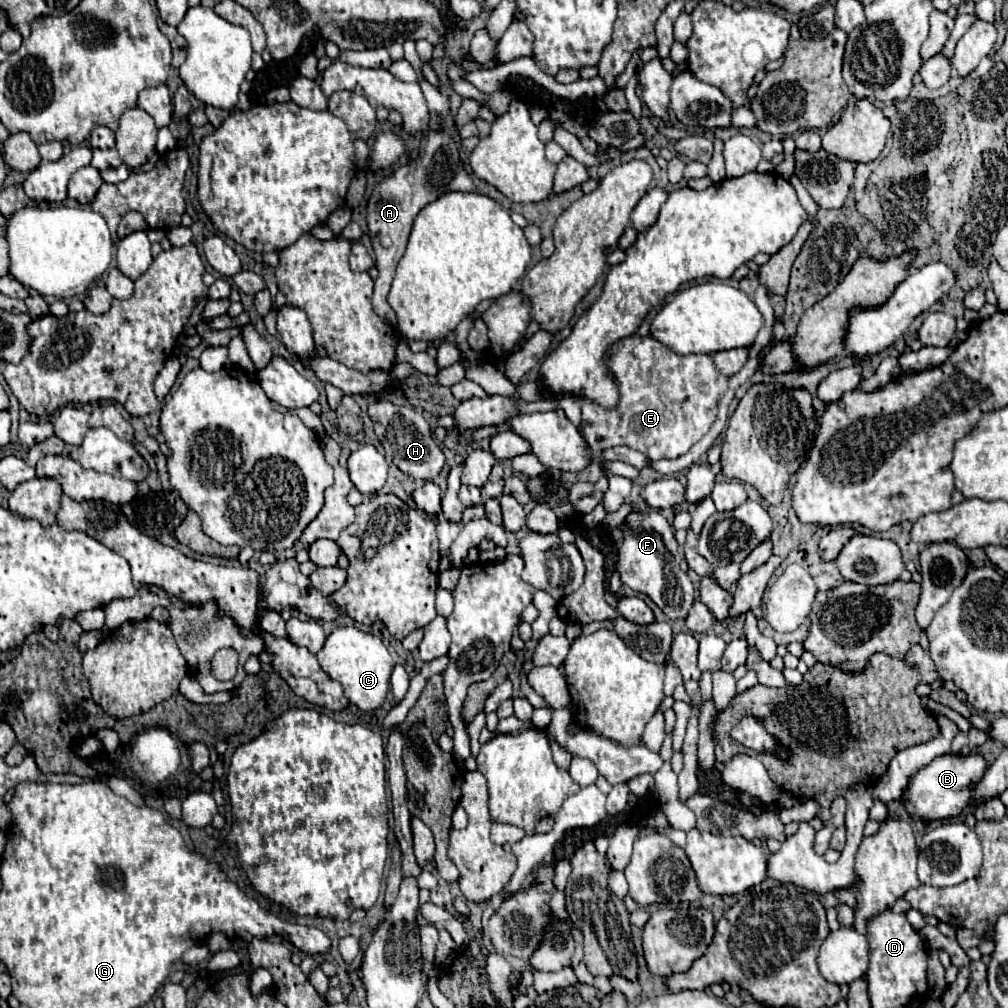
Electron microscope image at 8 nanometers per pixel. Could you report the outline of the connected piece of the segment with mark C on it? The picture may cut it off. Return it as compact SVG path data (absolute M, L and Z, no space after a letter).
M354 626L336 628L324 648L316 654L322 670L336 682L342 684L344 696L350 700L350 704L358 706L362 712L374 712L382 708L390 687L390 674L394 668L394 658L390 656L388 648L382 644L382 640L374 634L362 632Z

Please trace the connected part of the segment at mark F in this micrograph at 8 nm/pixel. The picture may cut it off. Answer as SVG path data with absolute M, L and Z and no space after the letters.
M632 512L626 516L624 544L620 546L618 572L622 584L646 594L670 620L686 618L694 604L694 586L680 568L680 552L672 526L658 512Z

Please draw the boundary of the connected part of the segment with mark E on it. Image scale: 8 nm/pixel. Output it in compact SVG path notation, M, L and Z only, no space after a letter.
M634 334L614 342L604 354L604 362L614 378L614 384L618 386L620 400L614 408L604 408L588 398L582 400L580 432L592 450L628 446L646 454L650 460L676 460L710 430L718 414L718 402L728 390L728 378L720 374L710 356L678 356L650 336L642 338Z

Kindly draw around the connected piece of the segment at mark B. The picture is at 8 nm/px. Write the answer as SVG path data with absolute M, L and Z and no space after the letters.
M944 754L940 758L934 758L928 766L918 770L910 778L902 796L902 804L906 812L916 820L918 818L946 820L946 818L958 816L968 806L972 790L976 782L982 778L984 770L986 770L986 760L980 754L970 754L970 756Z

